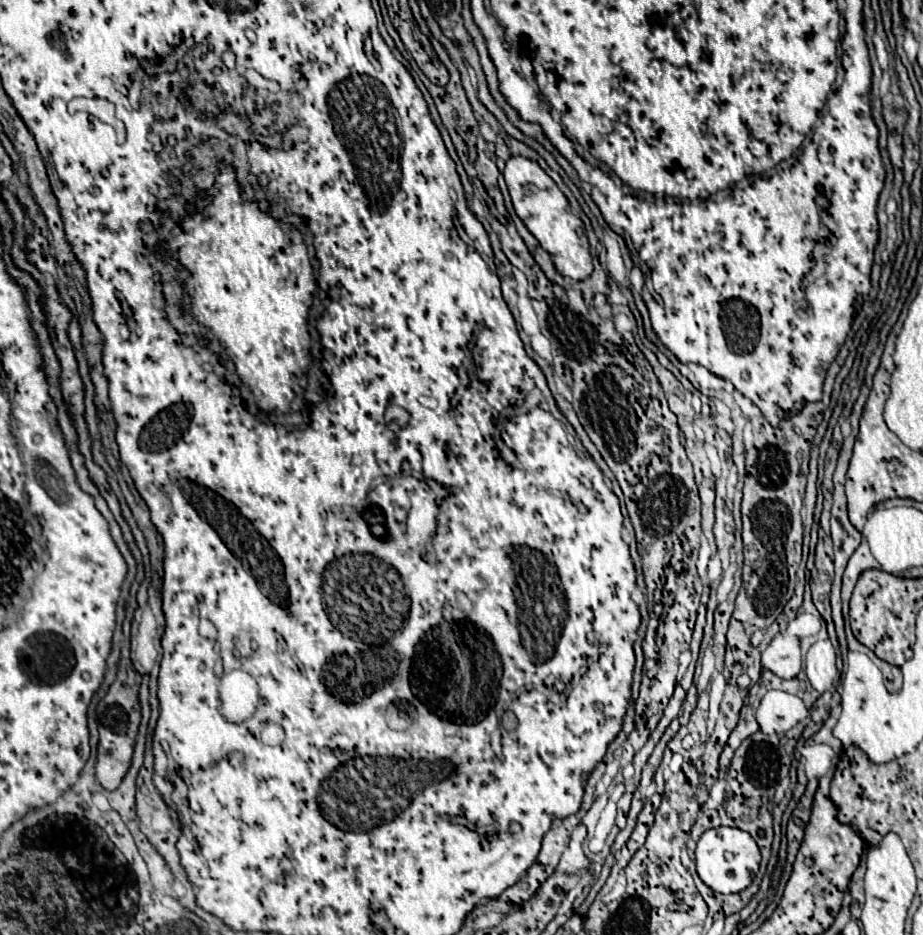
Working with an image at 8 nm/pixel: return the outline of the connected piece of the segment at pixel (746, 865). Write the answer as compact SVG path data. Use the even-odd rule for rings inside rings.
M719 826L713 830L707 830L695 848L695 866L699 878L715 892L721 894L733 894L745 890L755 874L759 872L759 862L761 862L761 852L757 842L751 838L751 834L739 830L739 828L727 828Z

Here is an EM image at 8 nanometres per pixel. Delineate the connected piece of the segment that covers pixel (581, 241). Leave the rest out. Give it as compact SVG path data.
M511 156L507 160L503 176L519 218L539 240L541 248L547 250L551 256L557 256L555 268L571 280L589 278L593 272L593 262L589 252L589 240L585 236L585 226L577 214L569 212L569 200L559 190L555 180L549 178L535 160L529 160L525 156Z

